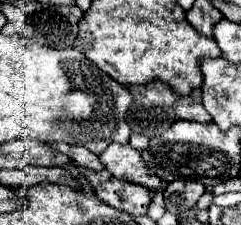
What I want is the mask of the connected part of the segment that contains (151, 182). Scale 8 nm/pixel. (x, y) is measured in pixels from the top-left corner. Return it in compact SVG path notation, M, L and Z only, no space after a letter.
M111 144L103 154L99 154L99 160L105 164L105 168L119 180L143 184L151 190L159 190L161 178L157 178L147 164L141 158L141 152L121 144Z

